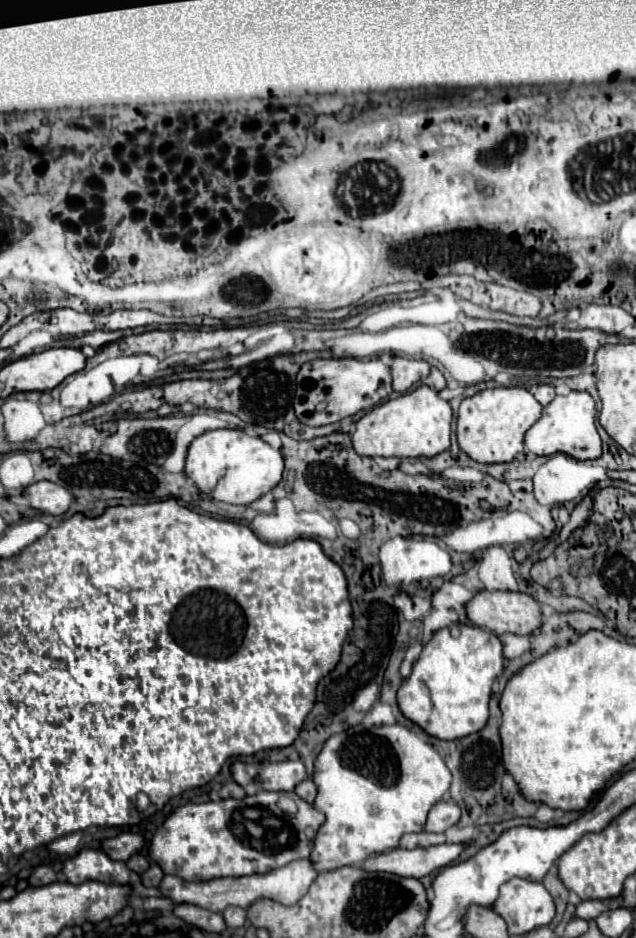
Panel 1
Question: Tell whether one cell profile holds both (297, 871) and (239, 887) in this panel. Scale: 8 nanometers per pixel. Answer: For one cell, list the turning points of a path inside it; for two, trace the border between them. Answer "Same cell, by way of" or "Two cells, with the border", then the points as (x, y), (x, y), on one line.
Same cell, by way of (292, 886)

